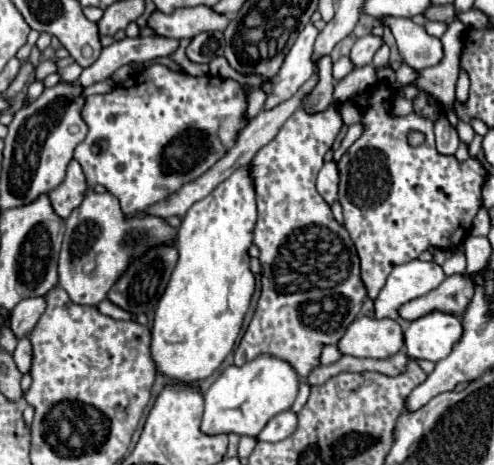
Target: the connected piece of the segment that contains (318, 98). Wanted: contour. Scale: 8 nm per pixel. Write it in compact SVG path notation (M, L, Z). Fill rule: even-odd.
M324 55L316 61L316 69L318 69L318 83L316 87L304 95L302 99L302 109L306 113L322 113L326 111L330 105L334 105L334 77L332 77L332 61L330 55Z

